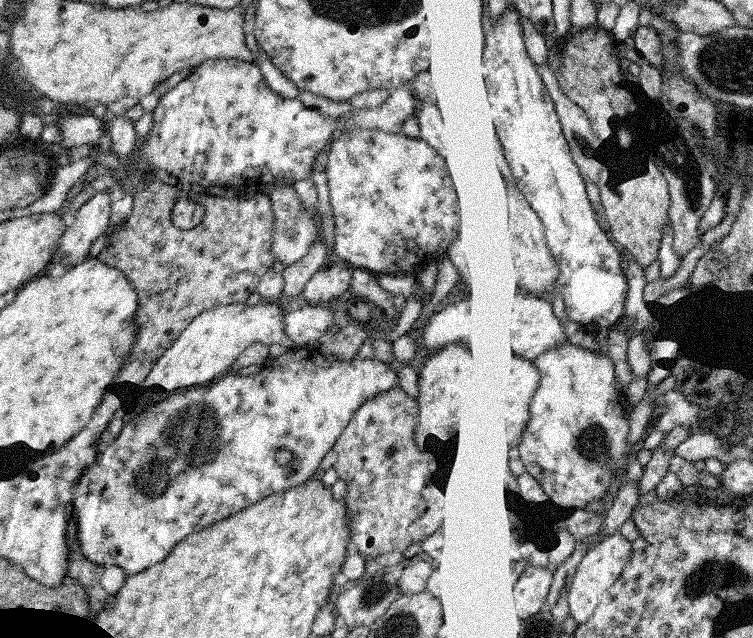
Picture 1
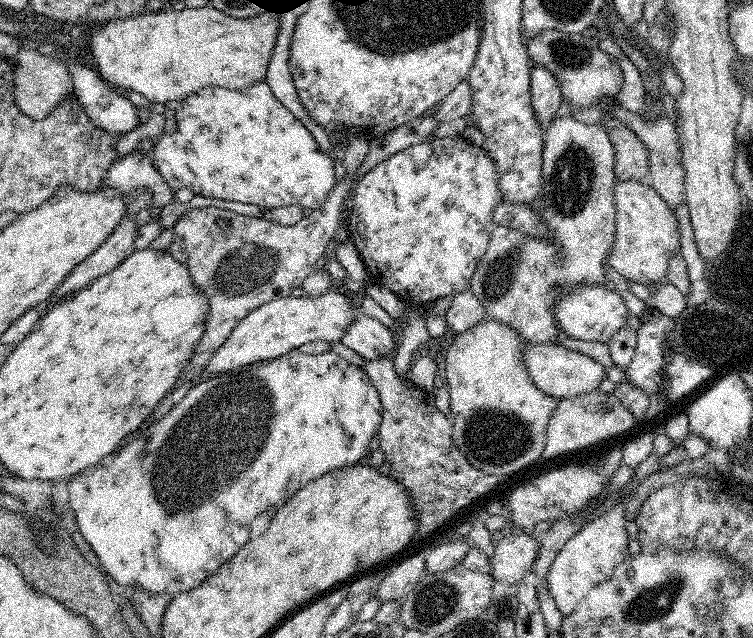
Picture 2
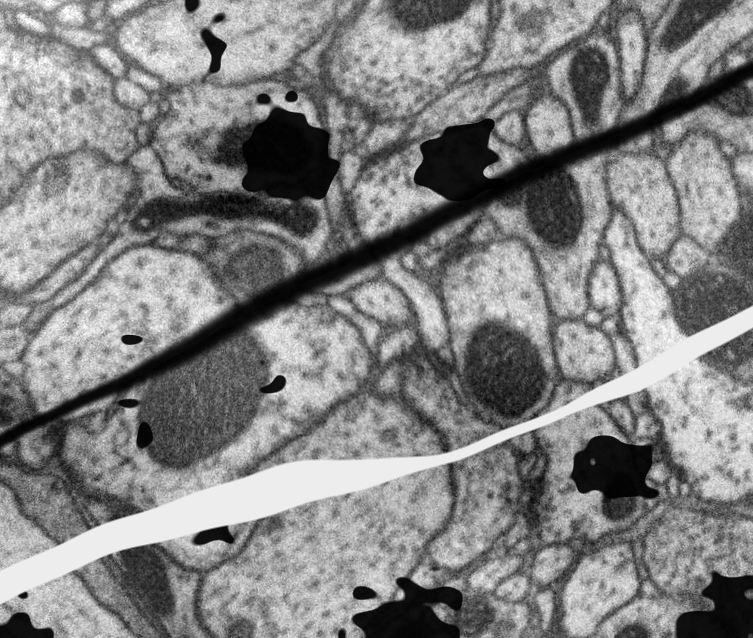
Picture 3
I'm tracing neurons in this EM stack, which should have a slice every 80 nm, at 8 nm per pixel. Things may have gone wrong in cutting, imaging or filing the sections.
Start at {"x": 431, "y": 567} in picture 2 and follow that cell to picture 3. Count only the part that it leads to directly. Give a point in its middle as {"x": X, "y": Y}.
{"x": 484, "y": 580}

